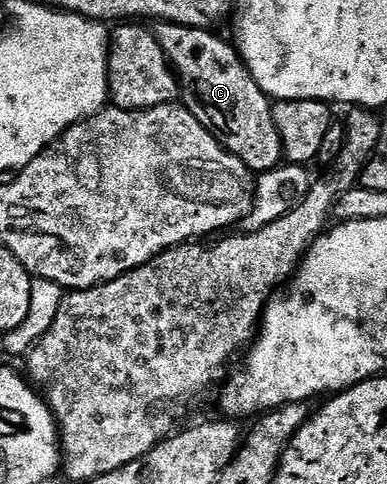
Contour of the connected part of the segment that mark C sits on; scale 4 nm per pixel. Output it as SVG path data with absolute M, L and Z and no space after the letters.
M158 22L155 34L174 72L179 76L180 102L217 138L219 145L223 145L231 154L239 157L239 161L243 161L243 165L247 165L254 173L282 166L285 150L279 137L279 129L275 129L273 103L269 96L263 93L263 89L259 89L259 85L241 62L236 46L230 40L228 43L227 40L220 39L212 30L178 23Z

